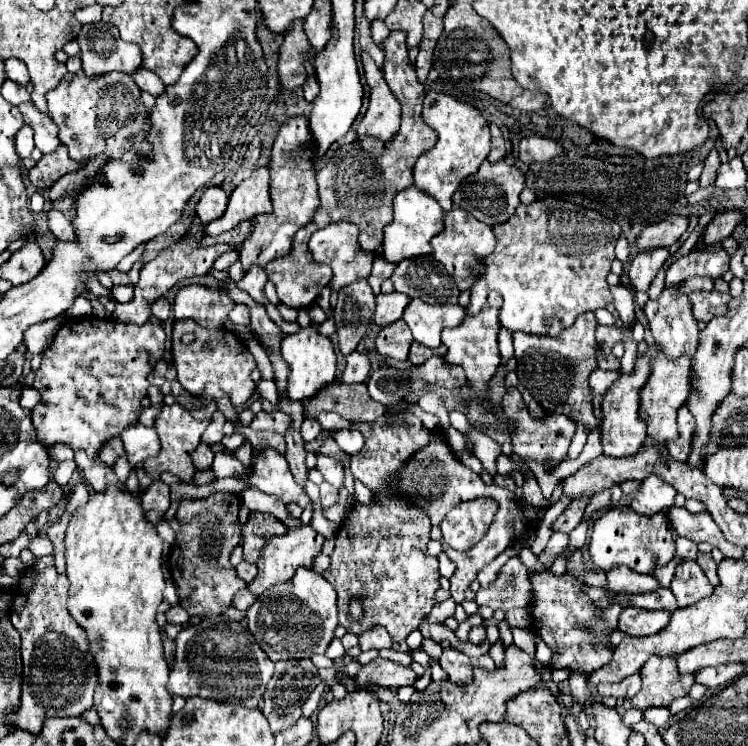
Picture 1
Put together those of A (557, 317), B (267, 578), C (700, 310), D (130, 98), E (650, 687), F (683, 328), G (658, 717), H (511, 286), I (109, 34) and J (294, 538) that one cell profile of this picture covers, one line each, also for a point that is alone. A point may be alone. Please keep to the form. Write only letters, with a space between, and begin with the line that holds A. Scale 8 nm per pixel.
A H
B J
C
D
E
F
G
I

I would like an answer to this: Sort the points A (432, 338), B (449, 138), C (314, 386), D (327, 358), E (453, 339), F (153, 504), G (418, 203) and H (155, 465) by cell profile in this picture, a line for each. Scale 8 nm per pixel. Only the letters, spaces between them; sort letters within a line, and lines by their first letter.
A
B
C D
E
F
G
H

